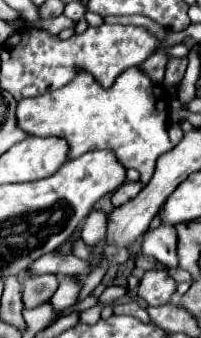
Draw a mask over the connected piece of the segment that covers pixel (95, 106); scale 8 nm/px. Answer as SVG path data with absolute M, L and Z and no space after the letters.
M139 67L123 71L109 89L101 87L91 73L79 71L73 81L57 91L21 99L17 105L17 121L19 127L31 135L55 135L69 139L69 159L93 149L115 151L119 161L127 169L133 167L141 173L143 185L147 185L153 177L157 159L173 149L173 143L167 135L169 95L161 85L155 85Z

